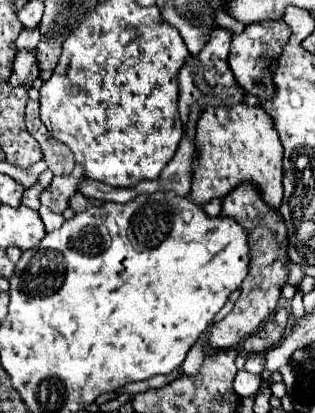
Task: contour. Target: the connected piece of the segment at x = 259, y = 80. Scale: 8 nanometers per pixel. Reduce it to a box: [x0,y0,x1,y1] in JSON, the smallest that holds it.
[229,20,291,100]

